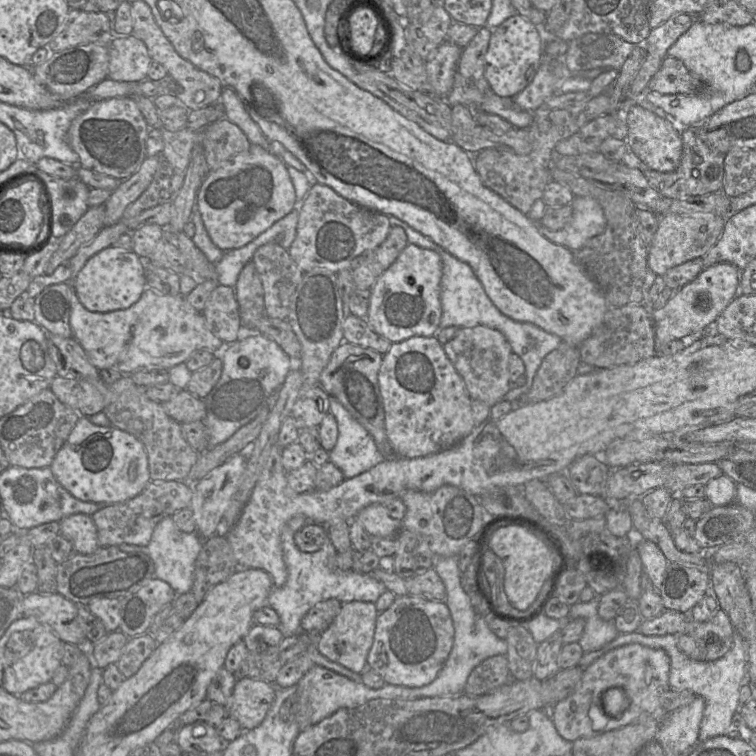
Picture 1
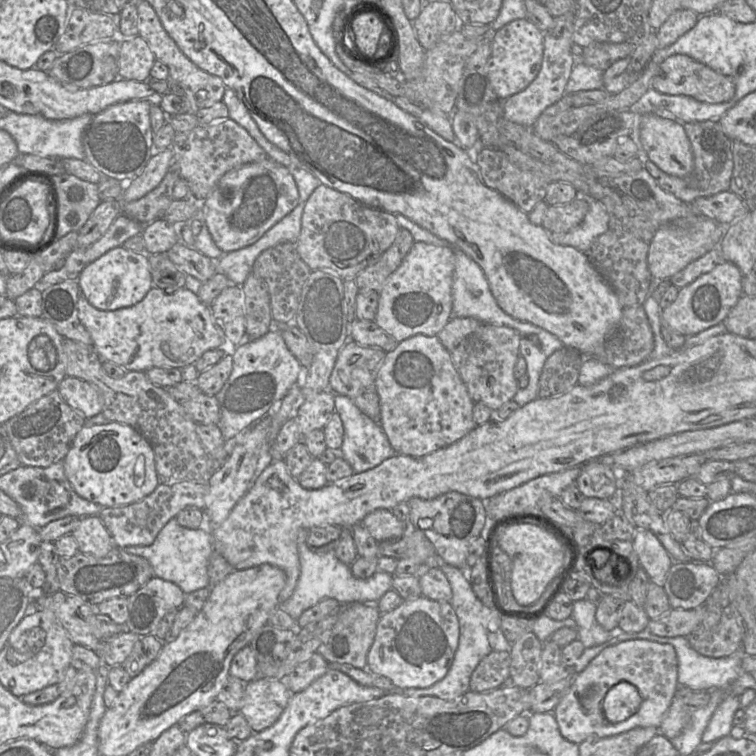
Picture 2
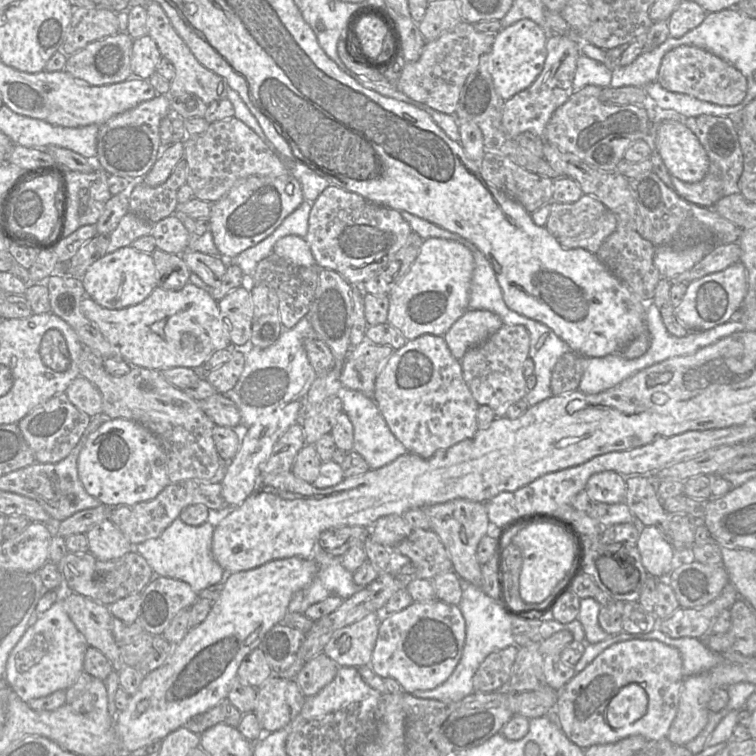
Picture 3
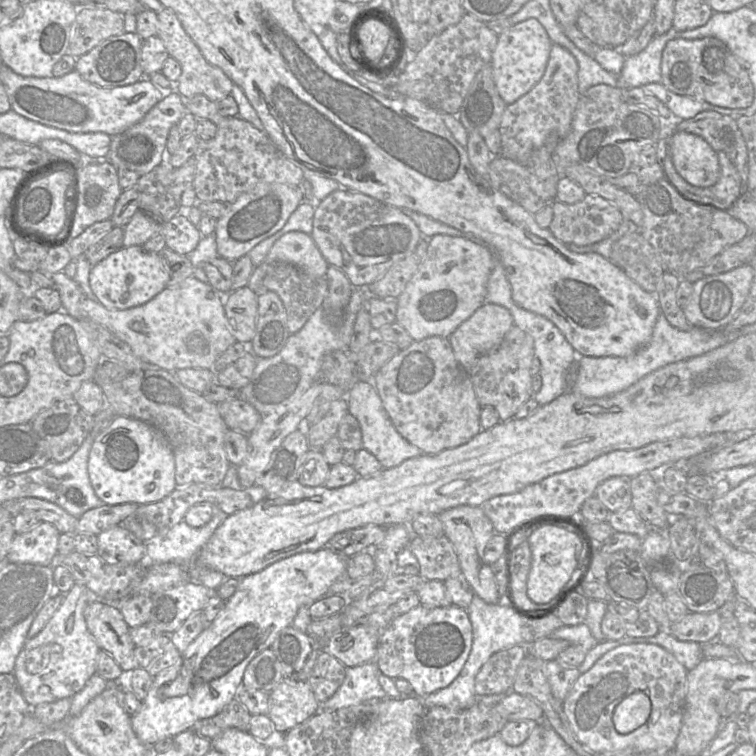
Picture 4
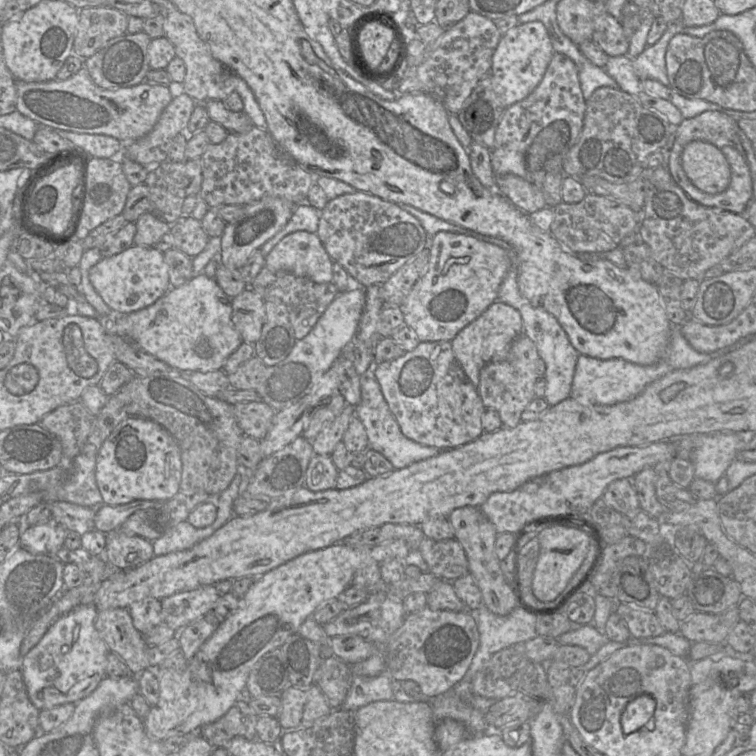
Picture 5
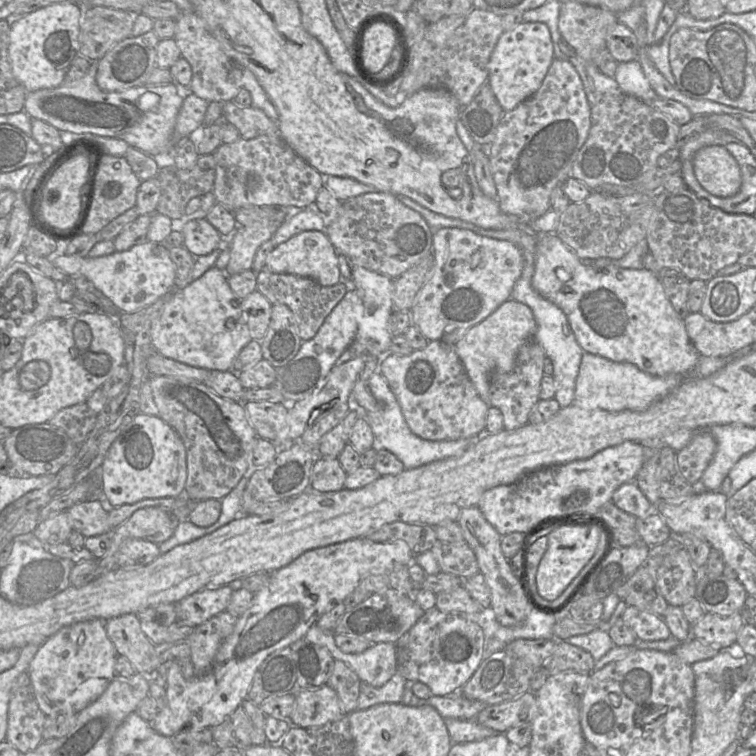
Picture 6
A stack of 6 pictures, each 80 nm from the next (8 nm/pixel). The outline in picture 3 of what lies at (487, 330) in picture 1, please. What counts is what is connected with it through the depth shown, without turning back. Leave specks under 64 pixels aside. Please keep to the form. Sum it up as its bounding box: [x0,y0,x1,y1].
[459,324,530,417]

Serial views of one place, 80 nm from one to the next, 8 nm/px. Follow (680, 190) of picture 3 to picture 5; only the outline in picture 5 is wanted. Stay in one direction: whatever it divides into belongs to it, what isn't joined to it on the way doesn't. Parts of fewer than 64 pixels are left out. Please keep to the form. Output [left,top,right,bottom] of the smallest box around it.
[667,139,753,214]

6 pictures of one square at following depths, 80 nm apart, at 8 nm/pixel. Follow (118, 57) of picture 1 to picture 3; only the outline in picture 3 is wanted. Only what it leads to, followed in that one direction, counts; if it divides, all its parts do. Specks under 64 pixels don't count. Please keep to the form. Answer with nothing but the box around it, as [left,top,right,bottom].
[130,35,161,79]

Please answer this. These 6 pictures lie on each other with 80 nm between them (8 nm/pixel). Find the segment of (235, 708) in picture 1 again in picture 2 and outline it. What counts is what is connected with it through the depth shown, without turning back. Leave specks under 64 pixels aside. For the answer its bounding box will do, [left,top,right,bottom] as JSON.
[240,677,291,732]

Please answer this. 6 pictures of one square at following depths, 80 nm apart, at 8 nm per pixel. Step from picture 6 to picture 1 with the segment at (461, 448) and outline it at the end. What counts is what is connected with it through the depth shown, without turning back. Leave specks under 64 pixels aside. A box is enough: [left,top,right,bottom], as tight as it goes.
[329,394,385,478]

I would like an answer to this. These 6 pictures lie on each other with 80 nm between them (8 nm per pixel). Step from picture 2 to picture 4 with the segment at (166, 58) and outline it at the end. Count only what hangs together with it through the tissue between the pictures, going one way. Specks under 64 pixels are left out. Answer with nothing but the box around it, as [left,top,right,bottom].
[157,8,234,102]

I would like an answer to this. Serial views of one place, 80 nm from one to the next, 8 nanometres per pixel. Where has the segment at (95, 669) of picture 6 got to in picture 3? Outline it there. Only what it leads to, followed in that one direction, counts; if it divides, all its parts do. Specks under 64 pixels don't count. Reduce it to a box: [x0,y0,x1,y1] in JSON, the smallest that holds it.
[4,600,88,703]

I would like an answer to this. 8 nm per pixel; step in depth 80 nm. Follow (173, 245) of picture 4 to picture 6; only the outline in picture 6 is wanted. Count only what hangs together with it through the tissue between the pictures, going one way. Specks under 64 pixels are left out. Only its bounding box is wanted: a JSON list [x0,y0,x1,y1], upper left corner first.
[183,218,224,257]

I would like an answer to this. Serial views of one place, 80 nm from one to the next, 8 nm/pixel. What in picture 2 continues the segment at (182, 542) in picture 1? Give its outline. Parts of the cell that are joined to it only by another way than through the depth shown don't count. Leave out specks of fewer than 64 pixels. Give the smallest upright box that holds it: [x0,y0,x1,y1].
[123,518,213,594]

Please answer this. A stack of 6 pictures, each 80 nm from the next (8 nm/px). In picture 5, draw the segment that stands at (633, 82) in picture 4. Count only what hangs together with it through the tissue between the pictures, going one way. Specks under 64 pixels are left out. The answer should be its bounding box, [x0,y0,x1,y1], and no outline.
[633,21,689,86]

